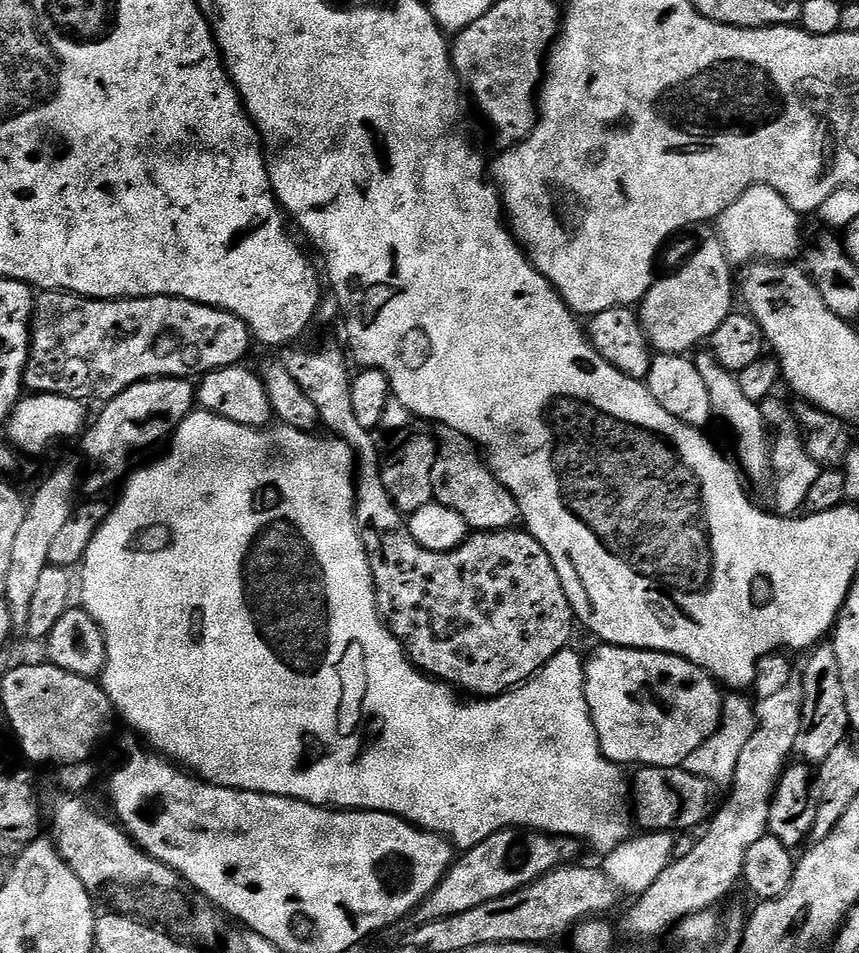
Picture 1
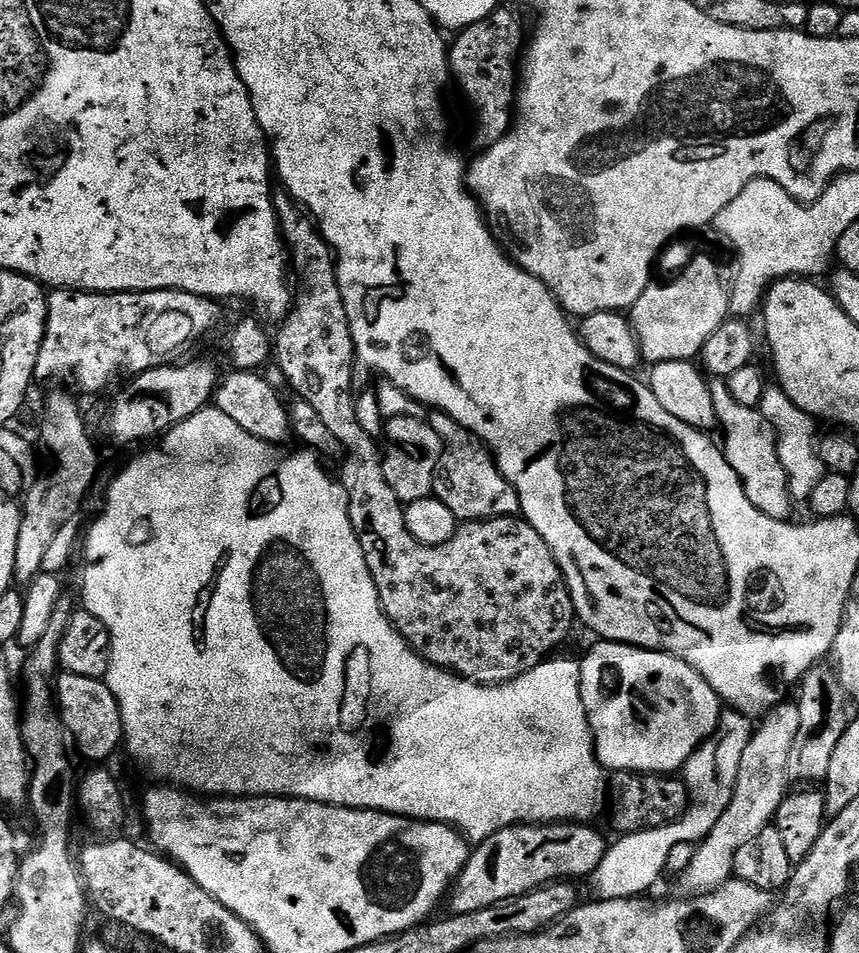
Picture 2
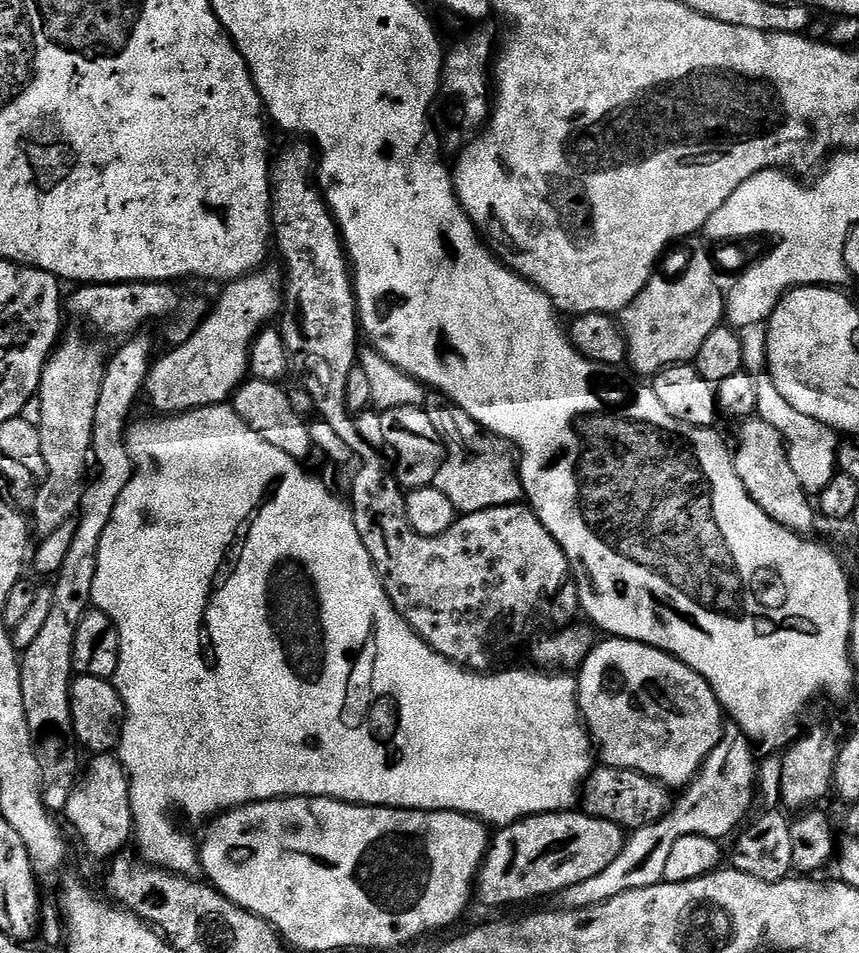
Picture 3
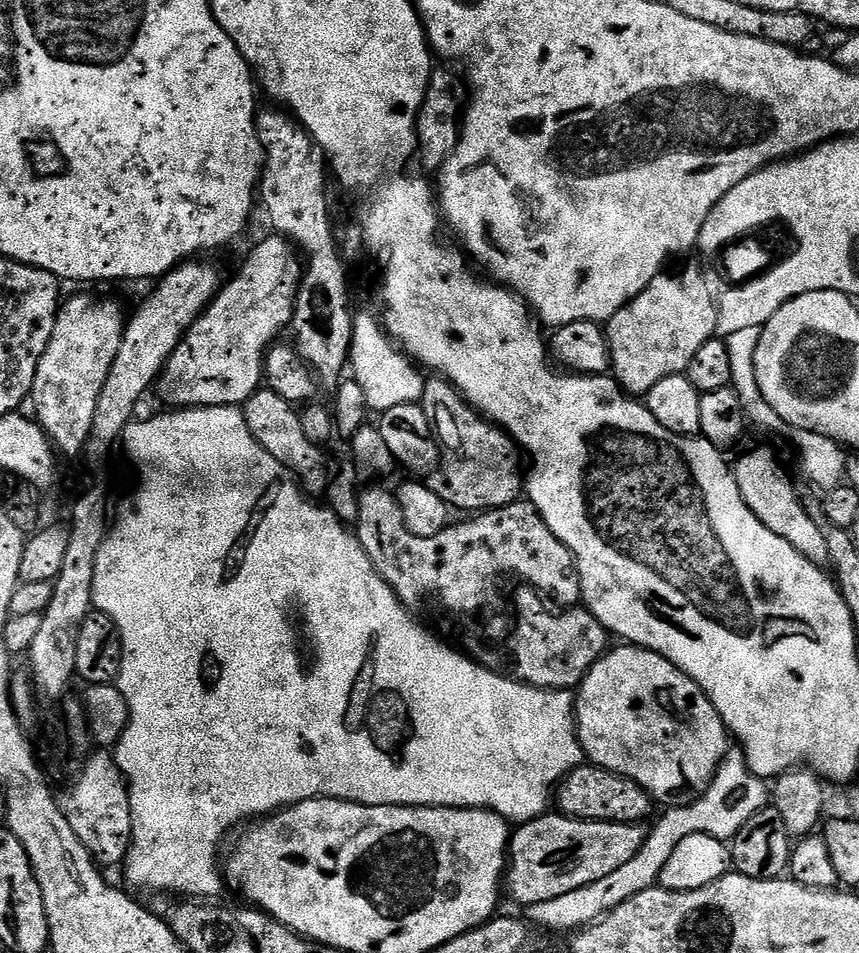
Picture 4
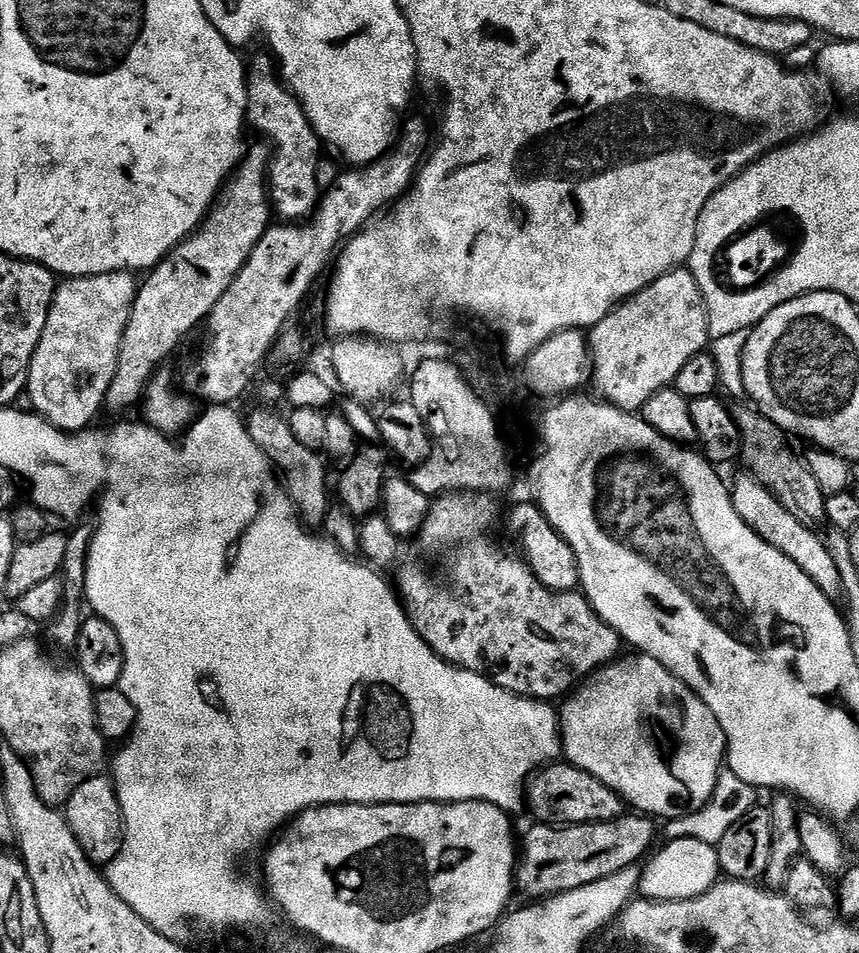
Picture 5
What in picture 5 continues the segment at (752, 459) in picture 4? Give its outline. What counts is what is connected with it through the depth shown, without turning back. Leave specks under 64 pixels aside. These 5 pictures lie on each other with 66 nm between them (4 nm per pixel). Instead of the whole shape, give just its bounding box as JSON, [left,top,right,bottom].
[730,474,842,598]

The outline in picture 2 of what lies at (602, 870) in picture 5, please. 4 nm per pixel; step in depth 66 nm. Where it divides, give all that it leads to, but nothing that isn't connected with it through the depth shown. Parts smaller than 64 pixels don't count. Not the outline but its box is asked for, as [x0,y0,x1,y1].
[450,822,610,916]

